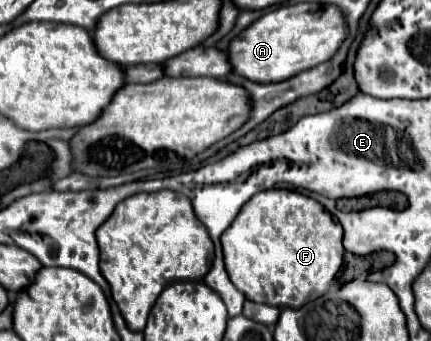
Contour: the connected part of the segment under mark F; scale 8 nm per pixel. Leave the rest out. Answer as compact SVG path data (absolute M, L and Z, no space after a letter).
M270 189L252 197L240 211L240 217L232 223L232 229L222 235L222 249L226 271L248 301L292 309L324 295L330 289L330 283L340 271L344 259L342 225L318 201L288 189Z

